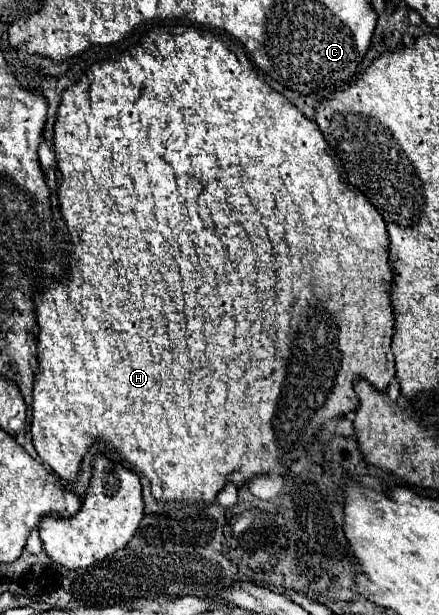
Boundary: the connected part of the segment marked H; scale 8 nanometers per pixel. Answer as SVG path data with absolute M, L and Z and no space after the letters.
M154 24L150 26L148 34L140 40L138 48L130 48L126 54L118 56L116 60L106 60L100 64L94 64L78 84L72 88L64 90L62 94L62 104L58 110L58 120L54 126L54 146L56 146L56 160L58 160L58 170L62 174L62 184L58 188L58 198L60 198L60 212L66 220L70 238L72 238L72 254L70 254L70 276L66 280L56 282L44 282L44 292L36 294L36 314L38 314L38 362L40 362L40 372L36 374L34 382L34 402L32 402L32 442L36 446L38 456L42 462L46 462L60 478L66 482L76 482L80 464L84 454L90 450L98 440L100 450L112 450L120 454L130 468L140 474L144 474L150 480L152 496L158 502L172 502L172 500L196 500L196 502L206 502L212 504L216 502L216 496L228 482L234 486L244 486L252 478L260 474L278 474L284 476L292 456L288 456L296 446L308 444L308 440L314 438L314 434L324 426L328 420L344 418L348 412L358 410L360 400L354 392L354 382L364 378L368 380L376 390L384 392L388 390L390 382L394 380L394 354L390 350L392 336L394 336L394 306L390 300L390 290L394 284L394 270L388 260L388 230L382 220L382 216L376 212L376 208L366 200L366 196L350 186L346 182L344 166L342 162L332 154L334 150L328 146L324 140L322 132L318 130L318 124L308 120L304 114L300 114L282 94L272 90L258 74L252 70L250 60L246 58L244 50L232 52L218 36L200 30L196 26L184 26L184 24Z

